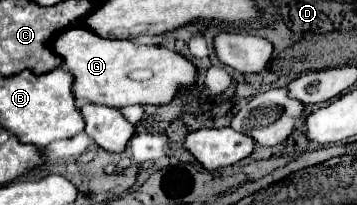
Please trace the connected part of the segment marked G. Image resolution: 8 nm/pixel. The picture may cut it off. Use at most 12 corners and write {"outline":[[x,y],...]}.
{"outline":[[79,26],[51,50],[77,102],[167,104],[197,74],[169,48]]}

